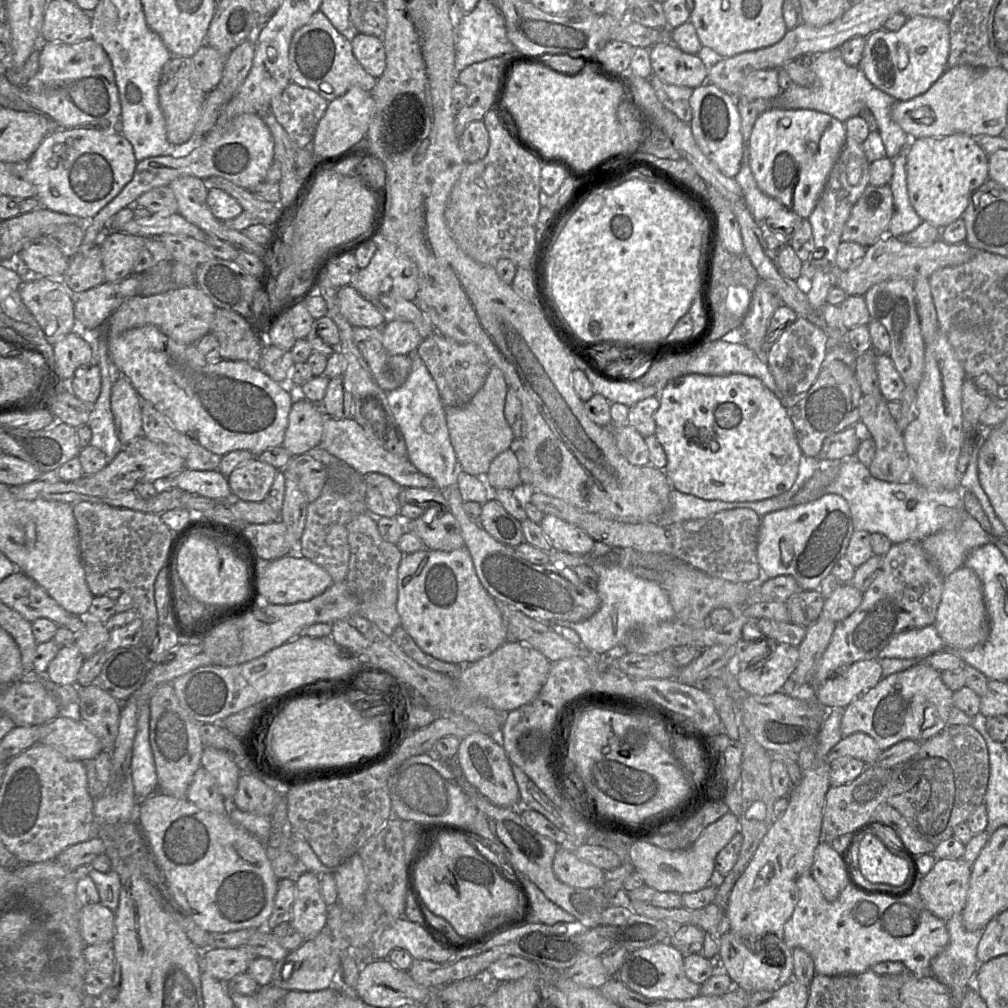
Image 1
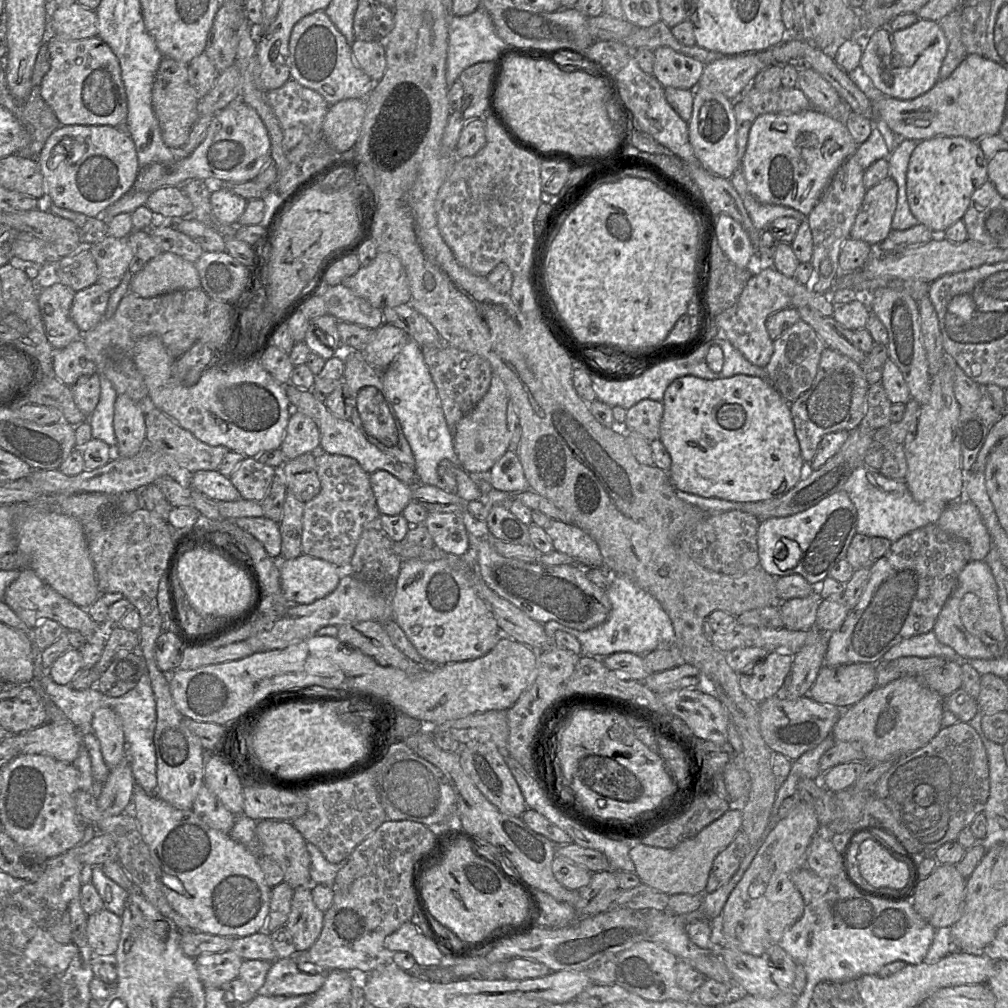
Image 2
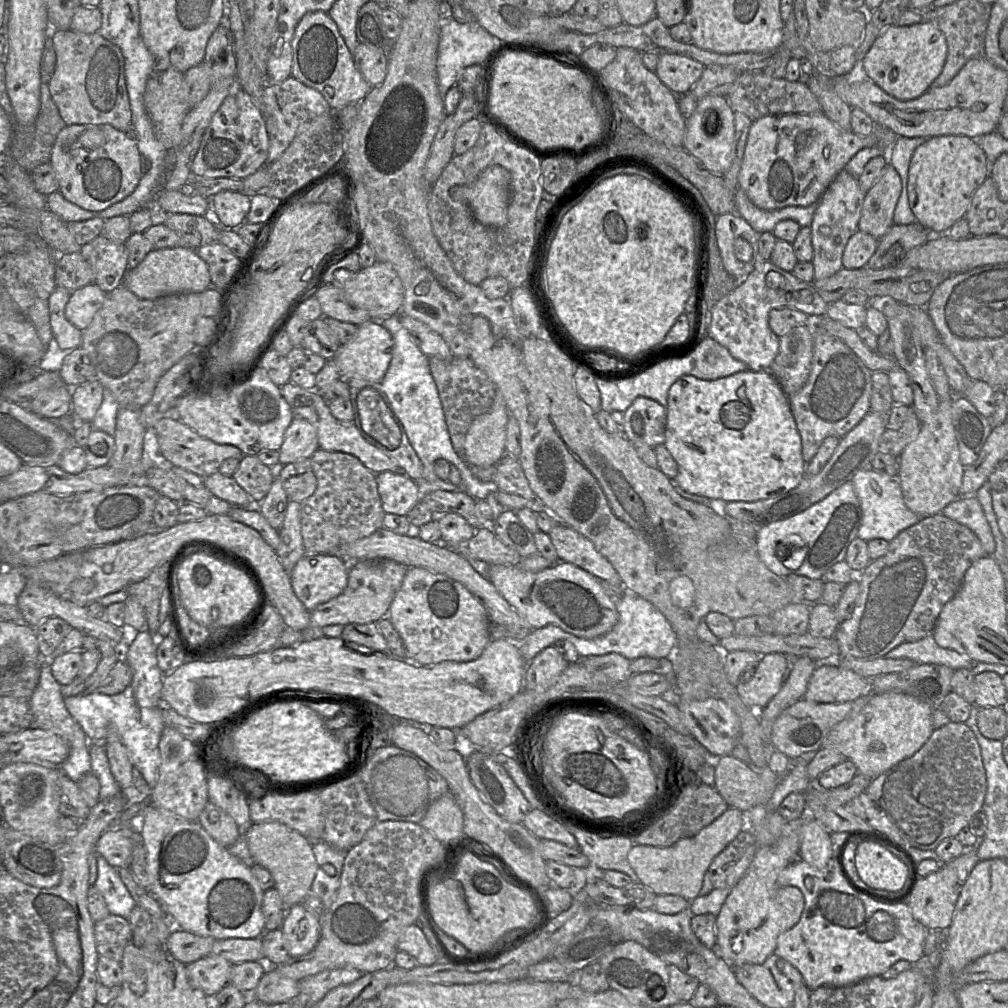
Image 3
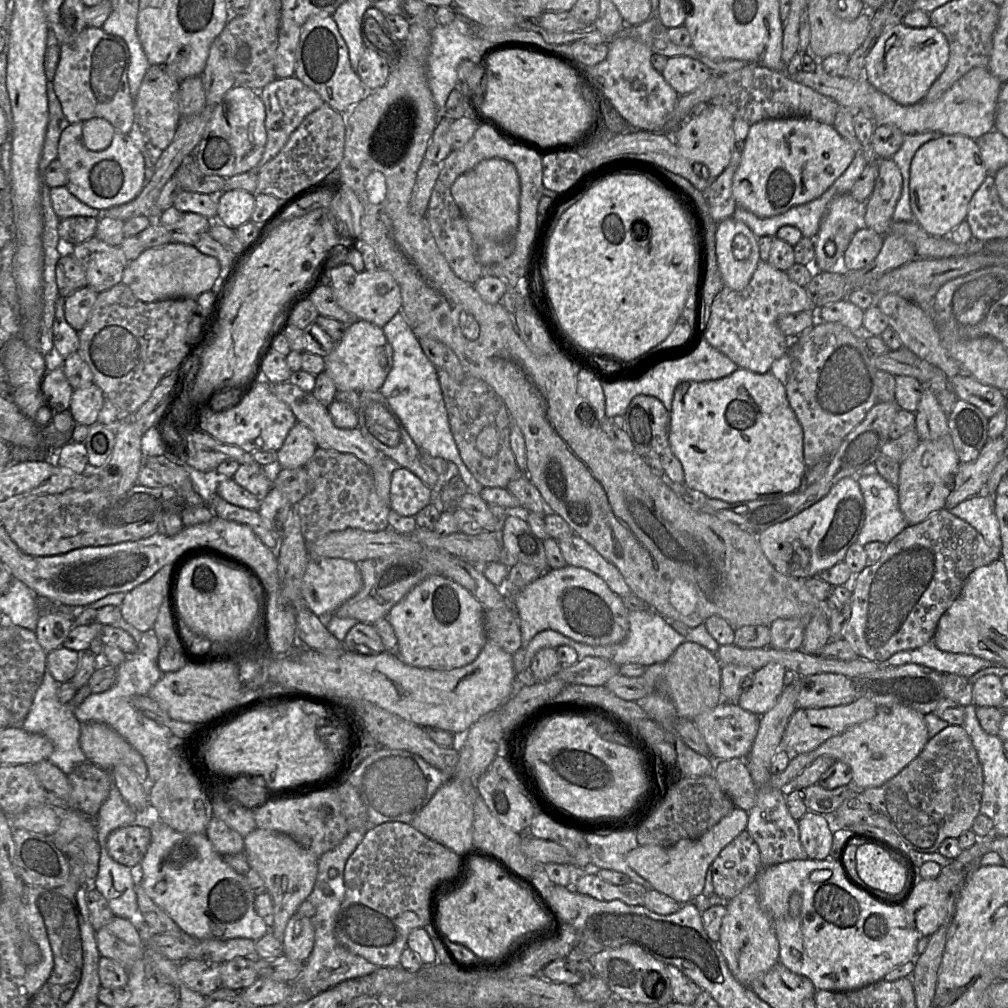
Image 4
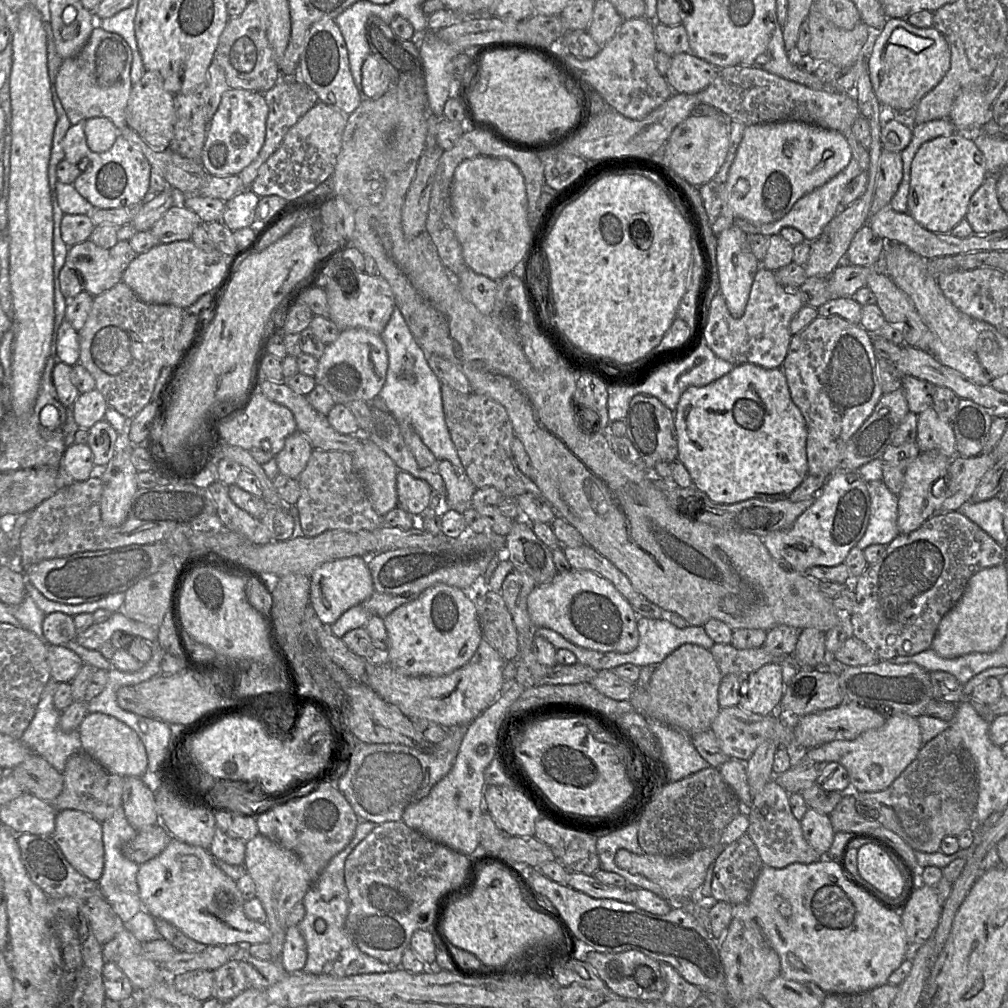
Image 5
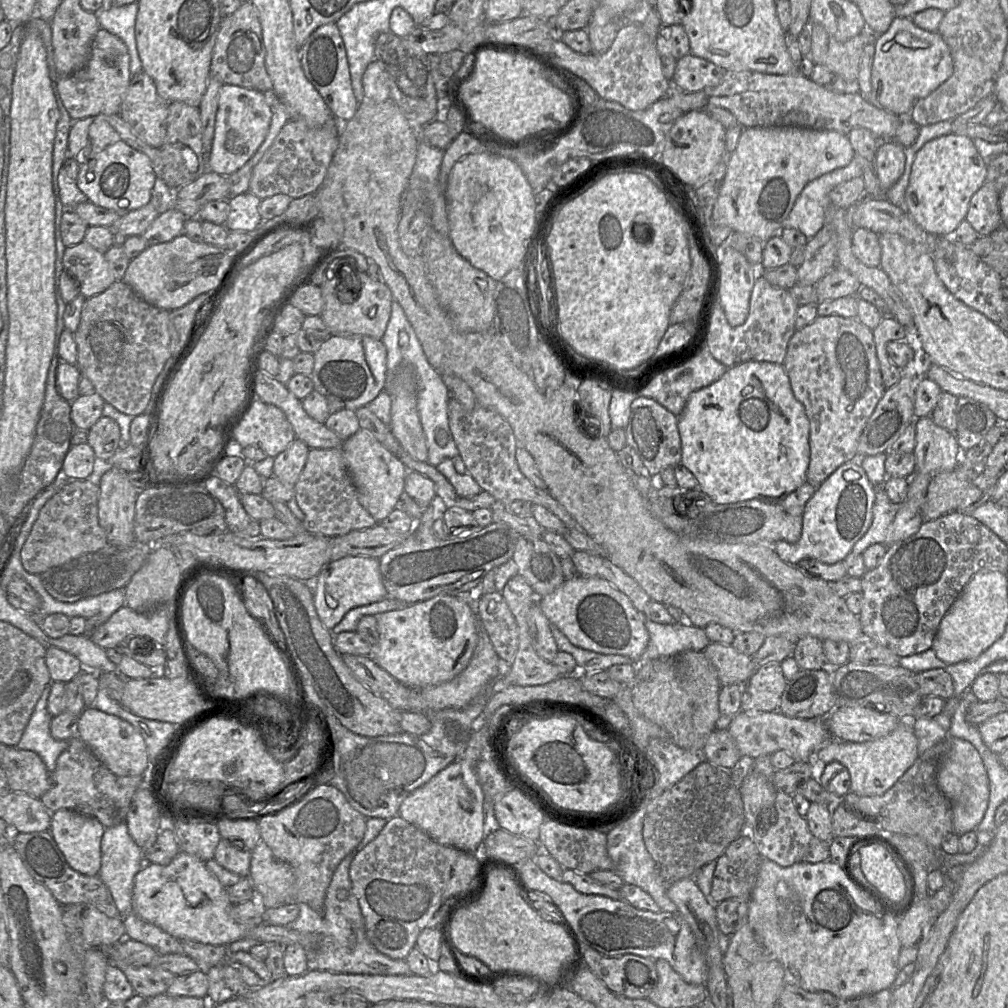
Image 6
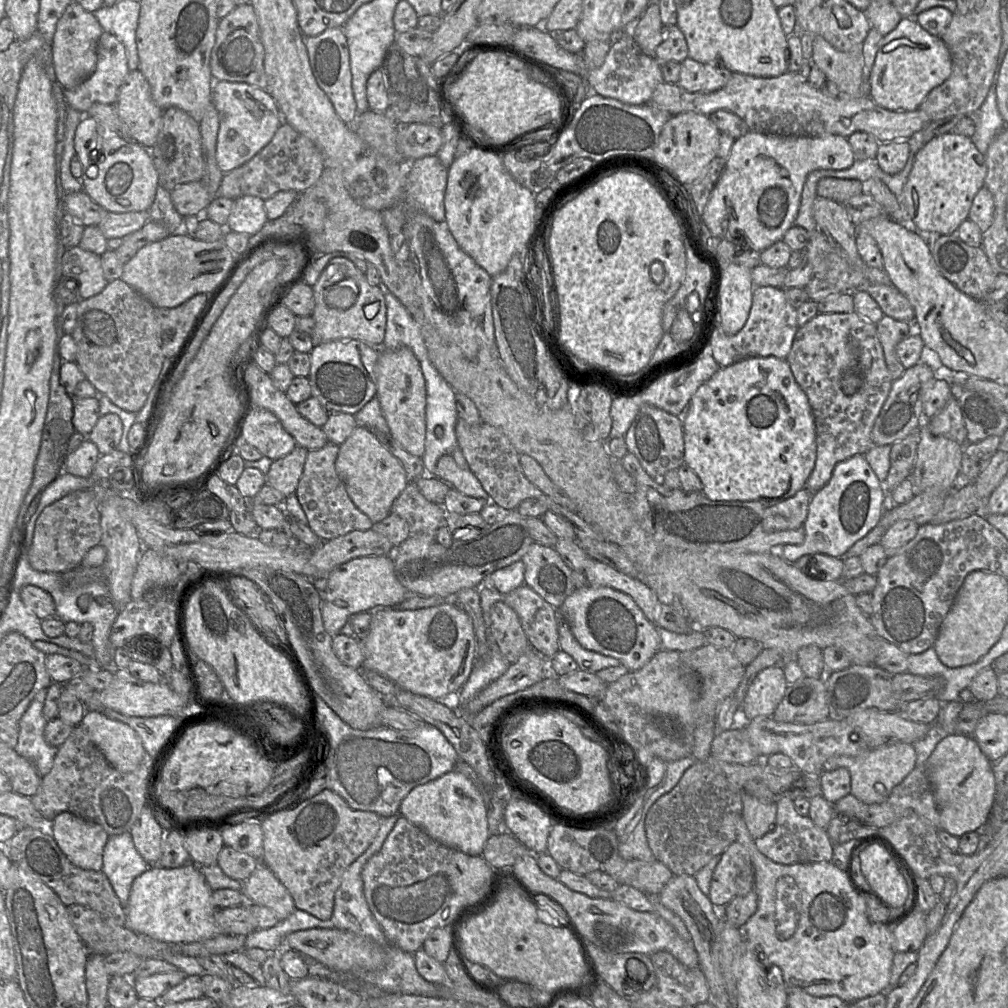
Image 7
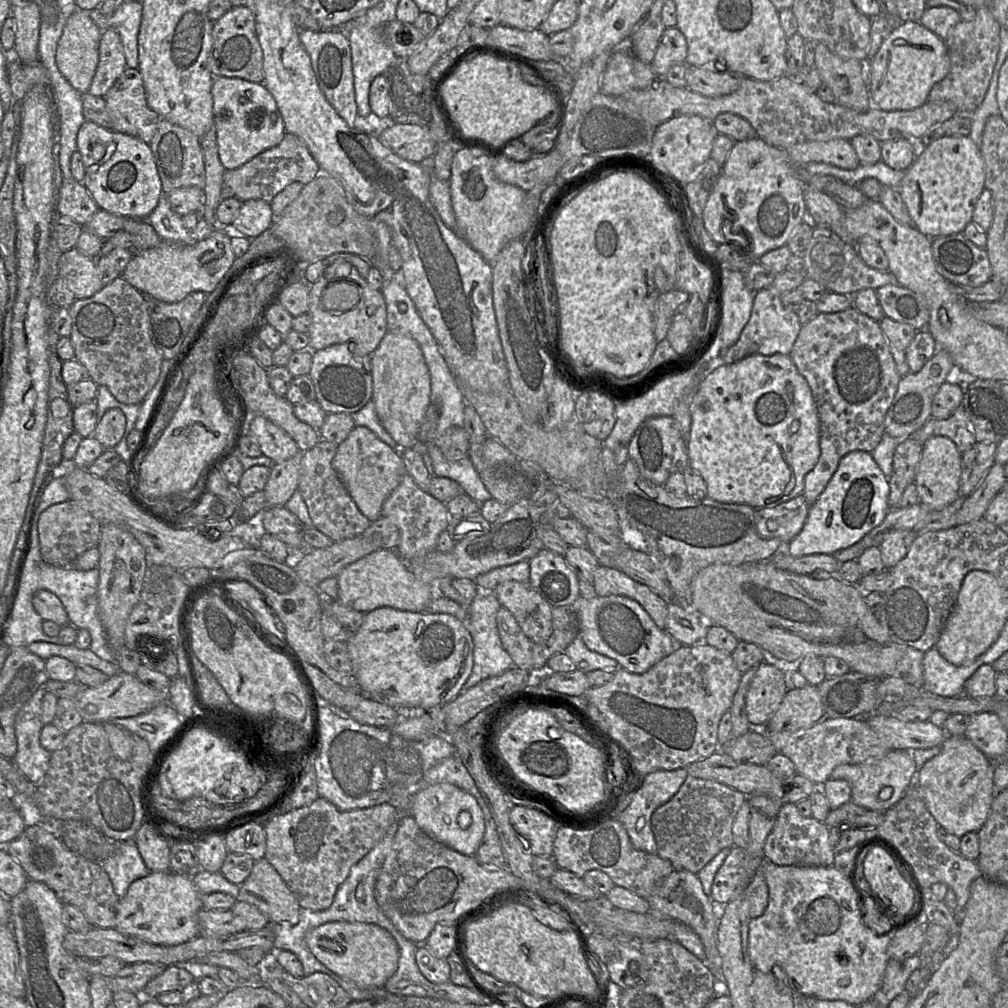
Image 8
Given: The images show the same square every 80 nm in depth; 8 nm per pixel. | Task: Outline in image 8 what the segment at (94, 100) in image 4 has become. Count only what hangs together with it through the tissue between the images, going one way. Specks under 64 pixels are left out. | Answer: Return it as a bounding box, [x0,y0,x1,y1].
[87,29,126,97]

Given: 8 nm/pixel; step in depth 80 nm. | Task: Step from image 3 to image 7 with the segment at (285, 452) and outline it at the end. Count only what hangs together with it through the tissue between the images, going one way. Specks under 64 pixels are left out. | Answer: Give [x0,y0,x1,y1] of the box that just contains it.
[266,445,308,498]

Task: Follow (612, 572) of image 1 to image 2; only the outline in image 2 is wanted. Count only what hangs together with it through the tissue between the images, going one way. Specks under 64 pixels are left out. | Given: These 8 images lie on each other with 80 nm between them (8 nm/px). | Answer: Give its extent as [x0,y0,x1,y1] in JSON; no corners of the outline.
[544,573,674,658]

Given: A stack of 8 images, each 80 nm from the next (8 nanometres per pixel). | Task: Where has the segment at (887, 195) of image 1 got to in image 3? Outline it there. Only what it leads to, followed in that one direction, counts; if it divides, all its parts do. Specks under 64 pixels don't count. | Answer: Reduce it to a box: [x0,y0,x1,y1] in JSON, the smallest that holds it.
[858,164,902,239]

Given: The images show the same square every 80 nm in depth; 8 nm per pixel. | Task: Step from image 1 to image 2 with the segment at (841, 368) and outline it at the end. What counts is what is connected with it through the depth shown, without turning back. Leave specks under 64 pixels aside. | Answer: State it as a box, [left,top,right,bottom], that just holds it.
[790,348,869,462]

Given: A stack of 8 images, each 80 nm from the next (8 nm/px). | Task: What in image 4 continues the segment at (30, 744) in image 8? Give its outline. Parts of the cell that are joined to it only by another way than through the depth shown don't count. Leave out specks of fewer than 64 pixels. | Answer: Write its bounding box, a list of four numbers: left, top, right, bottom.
[23,666,87,775]

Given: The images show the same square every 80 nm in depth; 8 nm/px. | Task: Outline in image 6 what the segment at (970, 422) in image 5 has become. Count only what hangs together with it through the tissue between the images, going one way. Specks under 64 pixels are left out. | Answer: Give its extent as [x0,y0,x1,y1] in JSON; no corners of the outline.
[955,397,999,451]

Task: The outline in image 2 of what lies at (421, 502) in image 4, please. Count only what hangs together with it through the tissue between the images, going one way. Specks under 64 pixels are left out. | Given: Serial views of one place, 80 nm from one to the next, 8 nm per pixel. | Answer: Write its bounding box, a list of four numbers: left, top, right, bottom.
[369,470,416,516]

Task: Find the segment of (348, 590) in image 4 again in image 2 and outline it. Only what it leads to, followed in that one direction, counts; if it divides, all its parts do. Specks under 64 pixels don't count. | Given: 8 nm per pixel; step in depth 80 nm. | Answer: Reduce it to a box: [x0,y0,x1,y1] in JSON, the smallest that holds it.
[279,554,343,604]

